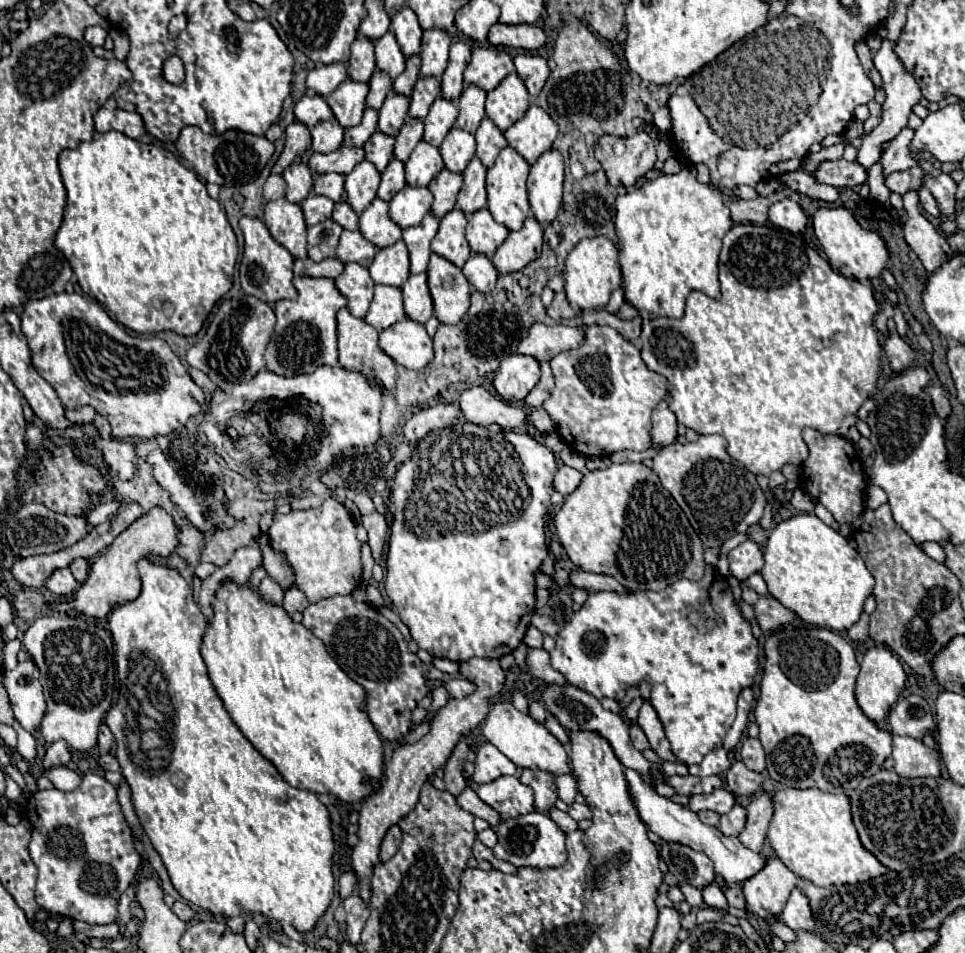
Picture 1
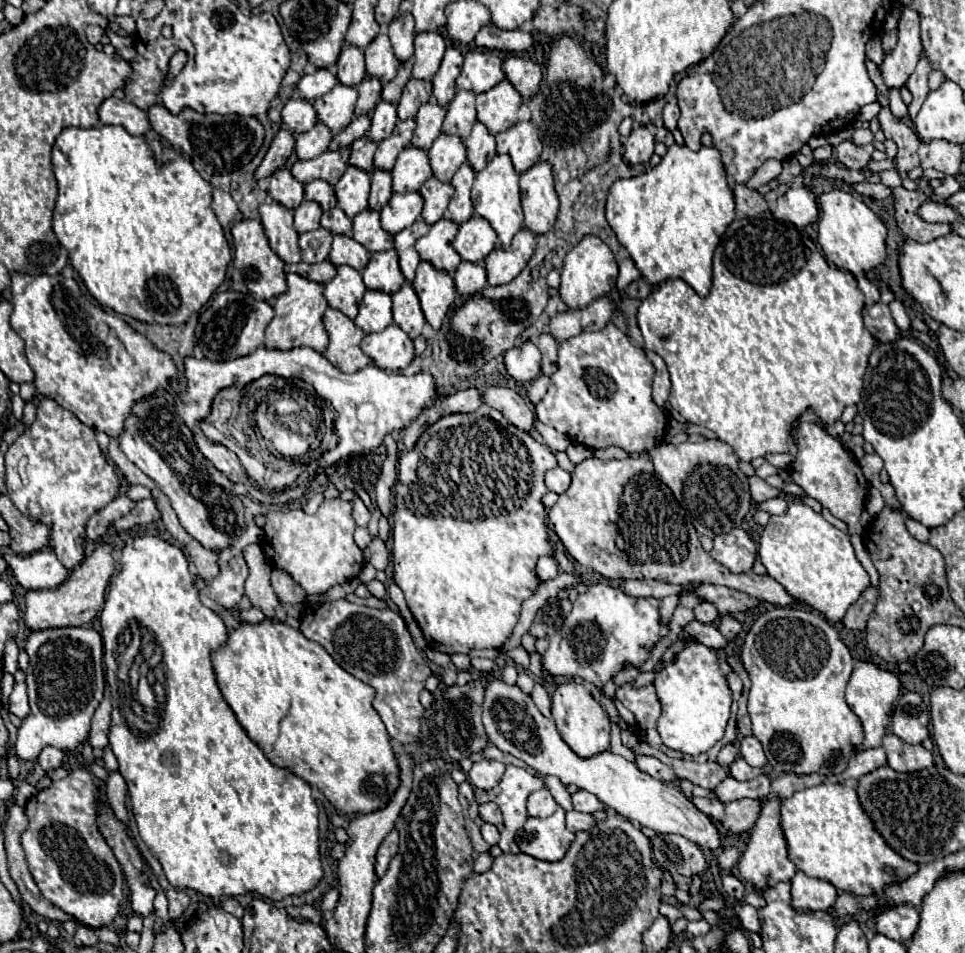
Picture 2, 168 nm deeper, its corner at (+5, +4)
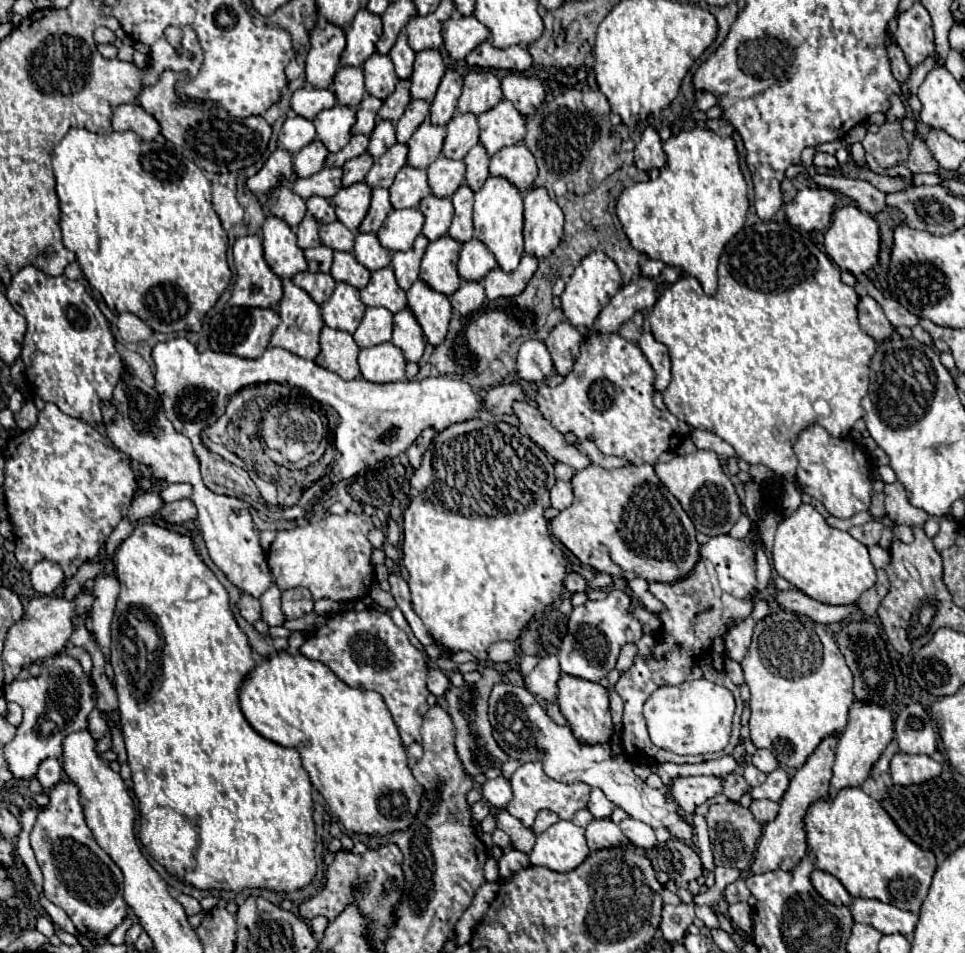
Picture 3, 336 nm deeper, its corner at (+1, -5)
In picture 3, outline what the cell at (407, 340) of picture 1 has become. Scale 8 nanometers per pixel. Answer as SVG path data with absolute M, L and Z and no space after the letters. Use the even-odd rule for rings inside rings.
M392 342L360 350L358 366L362 378L368 382L386 384L386 382L406 380L404 354Z

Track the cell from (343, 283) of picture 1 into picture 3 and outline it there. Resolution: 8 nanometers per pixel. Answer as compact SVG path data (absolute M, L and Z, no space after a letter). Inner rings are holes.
M336 284L332 296L322 304L322 320L326 326L344 330L344 332L354 332L364 316L366 306L360 300L360 294L354 286L350 284Z

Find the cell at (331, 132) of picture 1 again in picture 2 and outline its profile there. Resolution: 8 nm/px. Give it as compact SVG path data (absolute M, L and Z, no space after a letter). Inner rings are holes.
M316 123L310 131L304 131L296 137L296 155L298 159L314 159L318 155L322 155L330 141L332 141L334 133L330 129L326 129L326 125Z

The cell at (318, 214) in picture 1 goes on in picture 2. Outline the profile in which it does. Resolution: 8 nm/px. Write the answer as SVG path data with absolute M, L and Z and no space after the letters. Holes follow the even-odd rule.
M302 201L300 207L294 209L294 227L298 233L314 231L320 227L320 217L322 217L322 207L316 201Z

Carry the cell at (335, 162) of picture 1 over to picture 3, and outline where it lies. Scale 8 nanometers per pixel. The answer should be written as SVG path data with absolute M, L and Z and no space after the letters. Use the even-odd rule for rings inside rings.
M322 168L318 174L310 178L300 178L294 184L294 192L300 198L322 196L332 198L342 188L342 168Z

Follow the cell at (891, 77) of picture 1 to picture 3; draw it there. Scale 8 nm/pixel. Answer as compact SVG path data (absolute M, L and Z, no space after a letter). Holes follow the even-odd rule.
M920 2L898 16L896 40L910 66L920 64L928 54L934 52L932 18Z

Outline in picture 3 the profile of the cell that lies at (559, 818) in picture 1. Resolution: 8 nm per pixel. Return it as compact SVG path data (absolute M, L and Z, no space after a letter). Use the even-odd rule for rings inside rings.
M604 818L604 820L592 820L586 826L586 840L588 840L590 850L606 850L606 848L628 846L630 844L628 838L618 828L618 824L614 824L608 818Z

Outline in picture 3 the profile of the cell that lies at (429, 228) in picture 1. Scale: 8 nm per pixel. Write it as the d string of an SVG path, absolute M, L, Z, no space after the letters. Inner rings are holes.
M418 236L414 246L406 252L396 252L392 258L392 270L396 274L398 286L402 290L408 290L416 280L418 280L418 270L420 270L420 260L424 256L424 250L428 246L426 236Z

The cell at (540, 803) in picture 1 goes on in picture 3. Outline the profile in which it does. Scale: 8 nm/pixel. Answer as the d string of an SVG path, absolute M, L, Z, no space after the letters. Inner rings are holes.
M540 810L538 816L536 816L536 820L534 820L534 824L530 826L530 830L532 830L534 834L542 834L546 828L550 828L552 824L556 824L558 820L560 820L558 814L554 814L554 812L550 812L550 810Z

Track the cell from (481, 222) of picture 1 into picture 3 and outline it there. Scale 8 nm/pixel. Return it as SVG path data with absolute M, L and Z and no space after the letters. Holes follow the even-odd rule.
M474 238L462 244L458 260L458 274L462 280L480 282L492 268L496 268L496 260L480 240Z

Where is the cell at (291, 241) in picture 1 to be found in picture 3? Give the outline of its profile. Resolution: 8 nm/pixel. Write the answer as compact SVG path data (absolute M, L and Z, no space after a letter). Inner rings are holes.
M276 216L266 218L262 228L262 246L266 264L278 278L292 278L294 274L308 270L304 252L296 244L296 234L284 220Z

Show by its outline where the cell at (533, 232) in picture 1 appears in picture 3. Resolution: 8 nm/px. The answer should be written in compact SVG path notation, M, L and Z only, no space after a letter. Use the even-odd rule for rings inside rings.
M524 254L520 260L520 266L506 274L500 268L494 268L486 278L484 278L484 290L486 290L486 298L488 300L496 300L496 298L506 298L506 296L516 296L520 294L526 284L530 282L532 274L536 272L538 260L534 256Z

